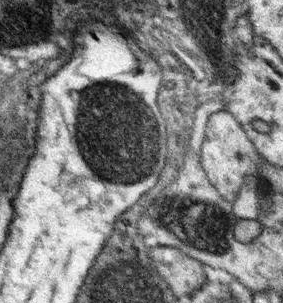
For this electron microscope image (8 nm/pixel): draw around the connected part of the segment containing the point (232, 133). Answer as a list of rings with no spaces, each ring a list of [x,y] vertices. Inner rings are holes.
[[[222,110],[208,115],[200,147],[200,167],[219,195],[233,202],[245,178],[259,176],[258,167],[263,161],[230,113]]]

